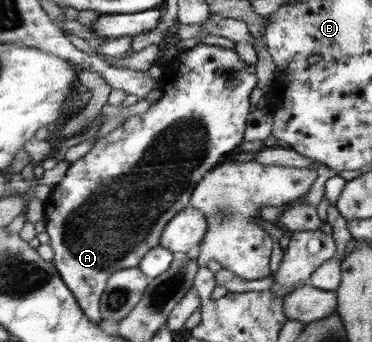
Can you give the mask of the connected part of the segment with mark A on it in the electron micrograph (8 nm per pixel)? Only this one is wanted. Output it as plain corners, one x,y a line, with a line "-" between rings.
215,42
211,44
198,43
195,47
184,50
181,54
177,54
174,59
171,59
159,74
163,96
155,103
150,103
149,109
143,115
130,117
123,122
120,128
99,138
85,157
70,163
64,179
58,185
52,187
53,195
45,201
44,220
47,235
50,237
49,245
54,251
53,263
55,268
61,275
63,282
74,293
86,316
96,324
103,319
101,297
102,293
106,291
106,285
109,283
110,277
114,276
115,272
123,269
138,268
142,257
160,243
162,233
171,219
190,206
190,199
199,181
202,181
203,177
211,172
211,169
217,168
219,164
223,163
225,157
237,151
237,149
239,150
239,144
243,142
243,134
245,134
247,116
250,114
249,109
251,109
249,95
255,87
258,87
257,70
252,65
246,64
234,49
218,46

